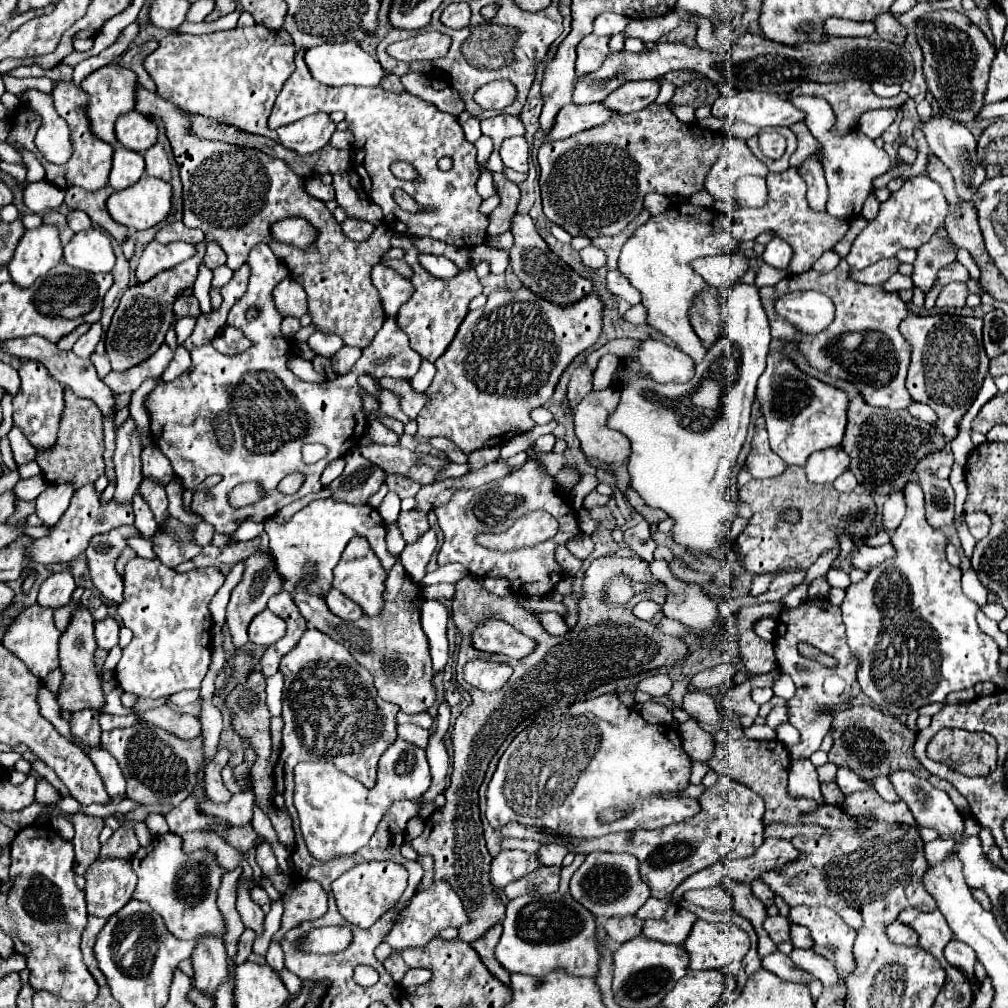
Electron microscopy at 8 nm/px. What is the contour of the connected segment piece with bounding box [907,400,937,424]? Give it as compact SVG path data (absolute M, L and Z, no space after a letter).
M911 400L911 406L907 408L915 418L919 418L919 420L925 420L925 422L931 422L931 424L935 424L935 412L927 406L927 404L923 404L923 402L915 402L915 400Z

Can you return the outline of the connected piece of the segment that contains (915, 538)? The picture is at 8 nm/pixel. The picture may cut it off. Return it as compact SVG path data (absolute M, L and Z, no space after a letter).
M909 482L903 492L907 498L907 514L891 536L897 556L873 568L863 582L851 584L841 604L843 622L847 626L847 644L859 660L857 682L881 710L893 716L909 714L925 704L945 702L947 694L973 688L981 680L991 680L997 686L1007 684L1007 674L997 668L999 646L977 626L975 616L979 604L963 594L961 570L951 566L945 558L947 538L925 520L925 502L919 482Z

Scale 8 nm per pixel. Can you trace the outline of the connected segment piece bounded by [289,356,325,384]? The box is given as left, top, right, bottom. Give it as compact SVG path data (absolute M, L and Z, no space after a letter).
M295 356L295 358L289 362L289 368L291 368L291 370L293 370L301 380L321 382L321 384L325 382L325 378L313 370L311 362L309 362L309 360L305 360L305 358L301 358L301 356Z

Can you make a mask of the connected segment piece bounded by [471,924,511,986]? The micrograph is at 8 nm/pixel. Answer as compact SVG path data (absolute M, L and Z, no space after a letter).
M495 924L485 936L481 936L477 942L473 942L471 946L475 948L475 952L481 956L481 960L483 960L483 964L487 966L487 970L495 976L495 978L499 978L505 986L509 986L511 982L509 982L509 978L511 978L511 974L507 972L507 970L503 970L503 966L499 966L499 960L495 958L495 946L497 946L497 942L499 942L499 938L501 938L501 924Z

